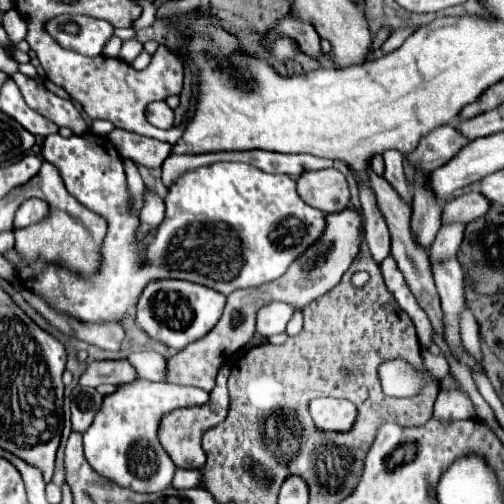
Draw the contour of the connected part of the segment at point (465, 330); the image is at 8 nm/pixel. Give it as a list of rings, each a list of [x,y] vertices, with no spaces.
[[[465,310],[461,314],[461,338],[463,338],[463,344],[469,350],[469,354],[475,358],[475,362],[479,366],[483,366],[483,348],[481,348],[481,340],[479,340],[479,326],[477,326],[471,310]]]

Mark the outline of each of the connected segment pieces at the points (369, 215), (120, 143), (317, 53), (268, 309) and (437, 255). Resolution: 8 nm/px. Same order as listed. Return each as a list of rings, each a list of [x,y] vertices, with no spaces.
[[[359,184],[359,196],[363,204],[363,218],[365,218],[365,242],[371,248],[373,260],[383,262],[391,252],[391,238],[389,238],[387,224],[375,204],[373,192]]]
[[[115,128],[107,138],[115,144],[121,158],[133,160],[135,164],[147,168],[161,168],[163,160],[169,156],[171,150],[171,144],[167,142],[159,142],[155,138],[147,138],[121,128]]]
[[[285,20],[285,22],[277,24],[273,30],[267,30],[261,44],[269,42],[273,36],[291,36],[291,38],[297,40],[297,44],[301,46],[301,52],[305,56],[309,56],[311,60],[321,60],[323,58],[321,44],[319,44],[319,34],[315,32],[315,28],[311,24],[303,24],[299,20]]]
[[[271,302],[267,306],[263,306],[259,312],[257,312],[257,324],[255,324],[255,330],[261,334],[261,336],[273,336],[273,334],[279,334],[285,330],[287,322],[291,320],[295,308],[285,304],[285,302]]]
[[[463,224],[441,226],[441,230],[439,230],[439,234],[437,234],[437,238],[429,250],[431,266],[441,264],[441,262],[451,260],[451,258],[457,258],[457,250],[459,250],[459,244],[463,240],[463,230],[465,230]]]

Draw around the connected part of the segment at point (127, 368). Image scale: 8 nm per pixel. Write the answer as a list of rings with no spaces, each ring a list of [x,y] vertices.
[[[99,360],[87,366],[87,370],[79,378],[79,384],[97,388],[99,384],[121,384],[133,380],[135,368],[127,360]]]

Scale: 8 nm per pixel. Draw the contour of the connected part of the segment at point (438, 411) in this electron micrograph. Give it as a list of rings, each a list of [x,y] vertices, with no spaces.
[[[441,390],[433,406],[433,418],[441,422],[467,420],[467,418],[475,418],[475,408],[467,394],[459,390],[449,390],[449,392]]]

